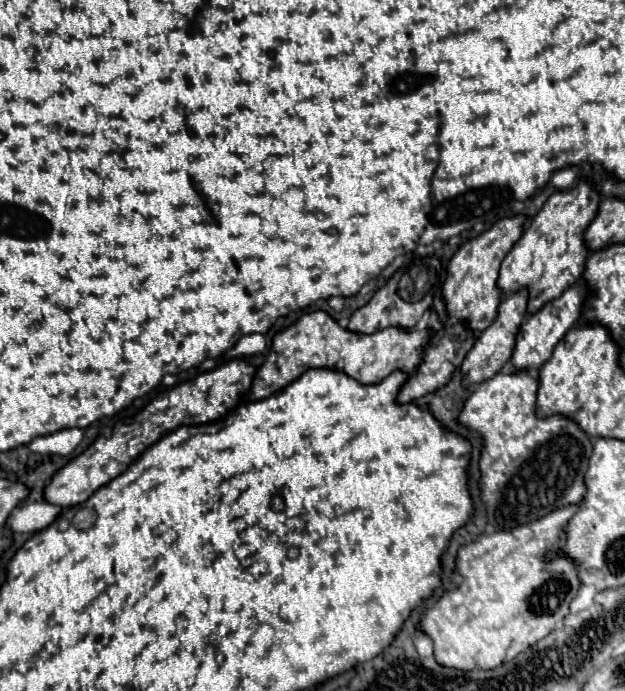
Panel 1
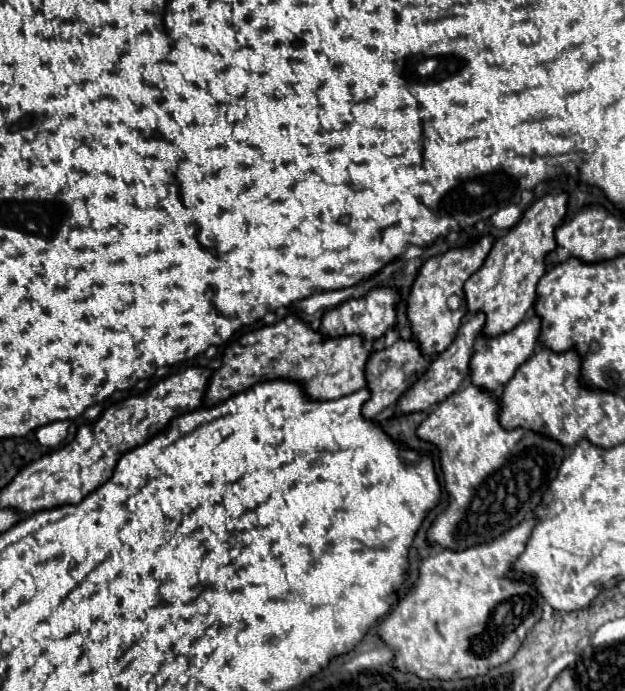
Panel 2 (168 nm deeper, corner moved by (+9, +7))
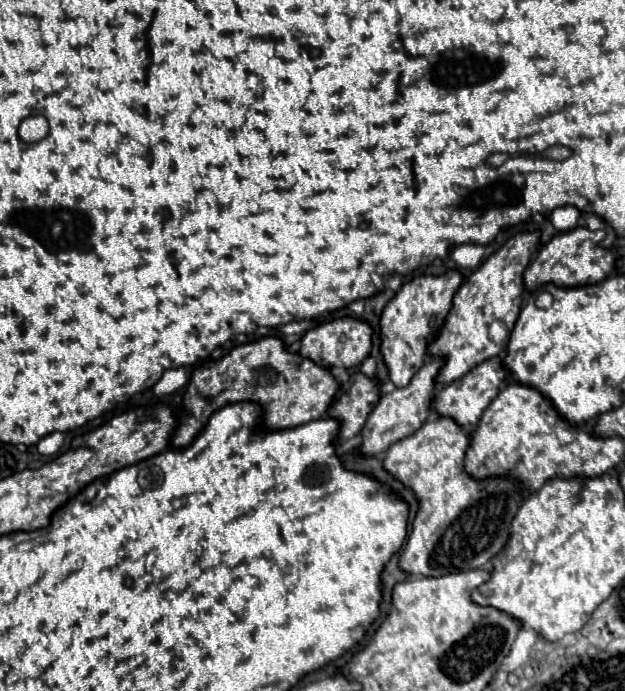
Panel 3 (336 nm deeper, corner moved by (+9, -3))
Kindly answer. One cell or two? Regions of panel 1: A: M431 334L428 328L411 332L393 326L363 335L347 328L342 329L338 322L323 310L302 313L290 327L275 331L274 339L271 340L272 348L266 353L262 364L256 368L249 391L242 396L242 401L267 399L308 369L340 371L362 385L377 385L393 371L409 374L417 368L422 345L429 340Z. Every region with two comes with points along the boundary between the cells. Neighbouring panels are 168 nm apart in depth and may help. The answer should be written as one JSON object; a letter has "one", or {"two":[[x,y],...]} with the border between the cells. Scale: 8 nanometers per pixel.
{"A":"one"}

